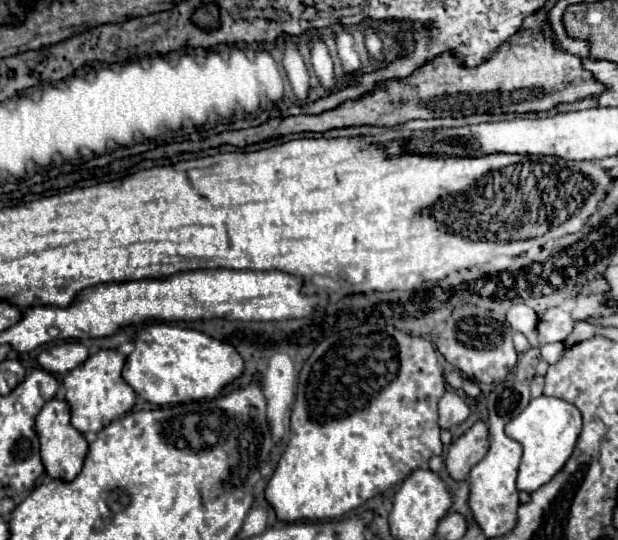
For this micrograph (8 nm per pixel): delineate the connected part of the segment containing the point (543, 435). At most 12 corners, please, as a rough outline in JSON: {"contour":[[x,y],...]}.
{"contour":[[541,395],[507,423],[533,493],[571,457],[581,413]]}

